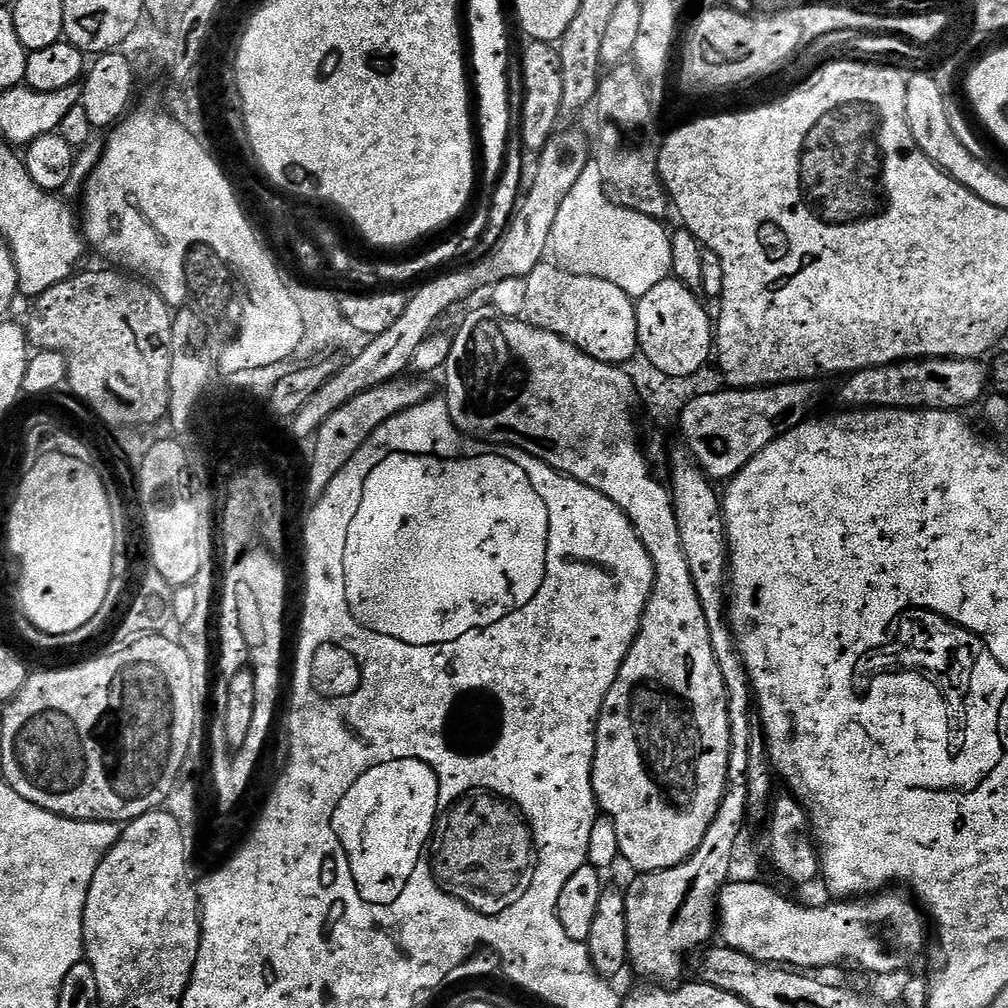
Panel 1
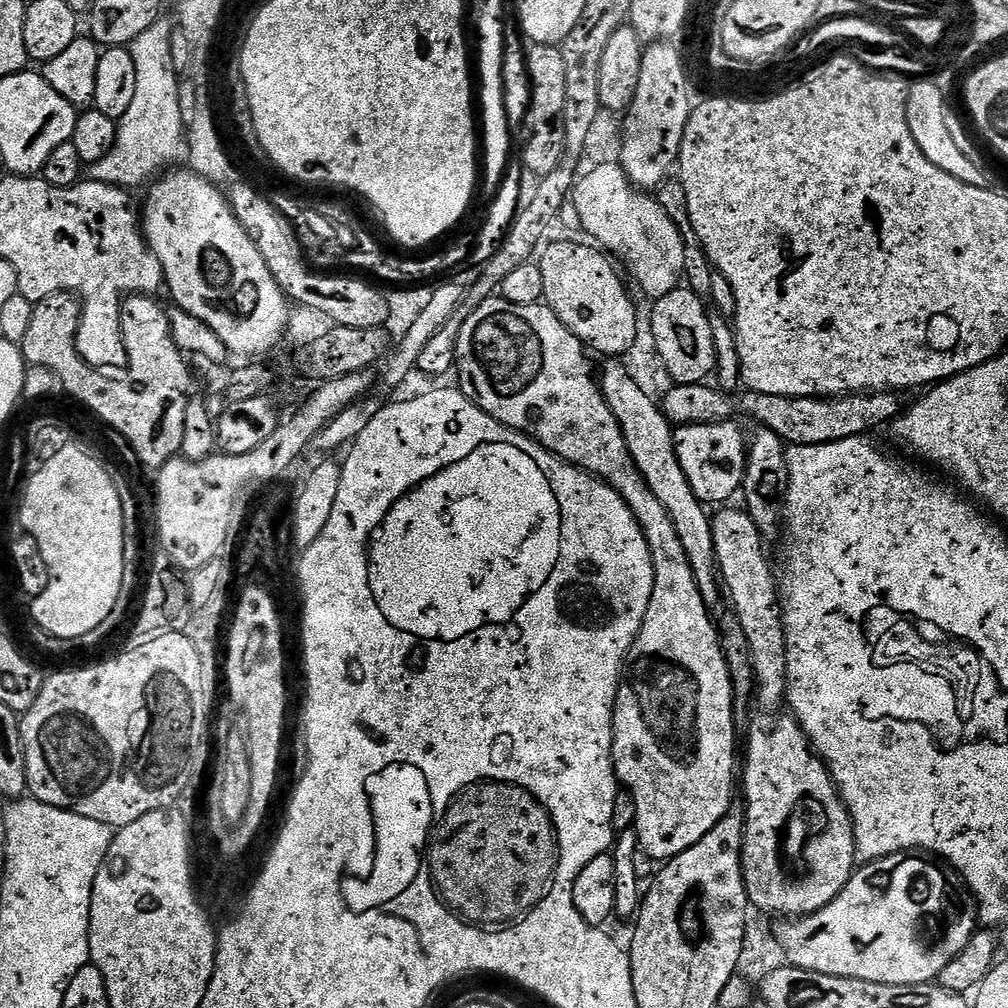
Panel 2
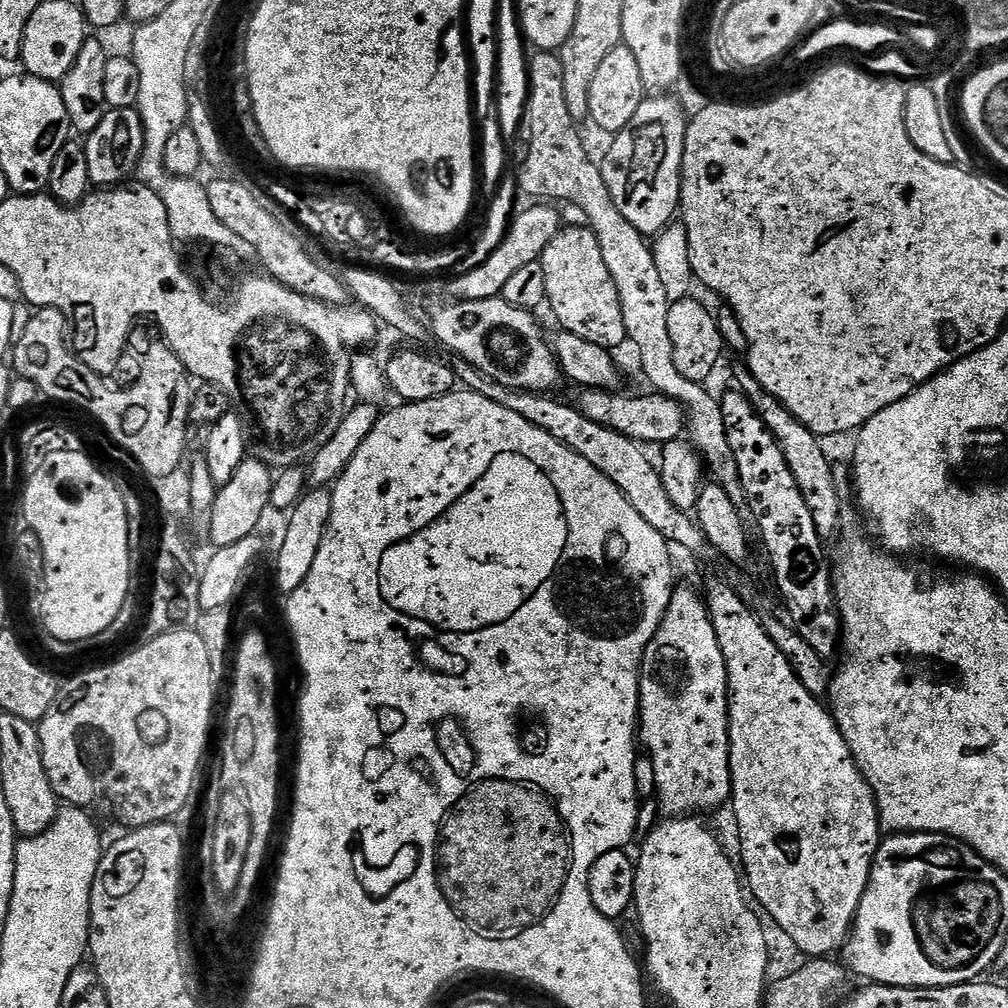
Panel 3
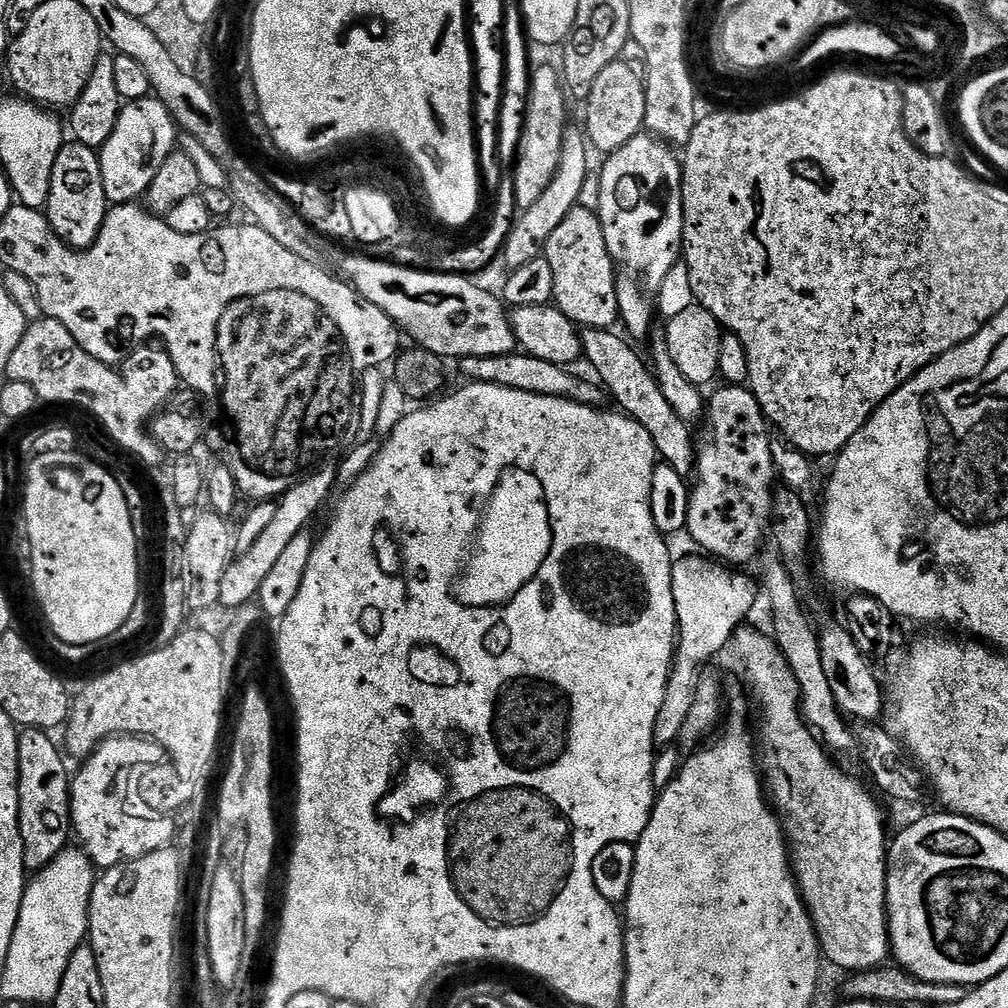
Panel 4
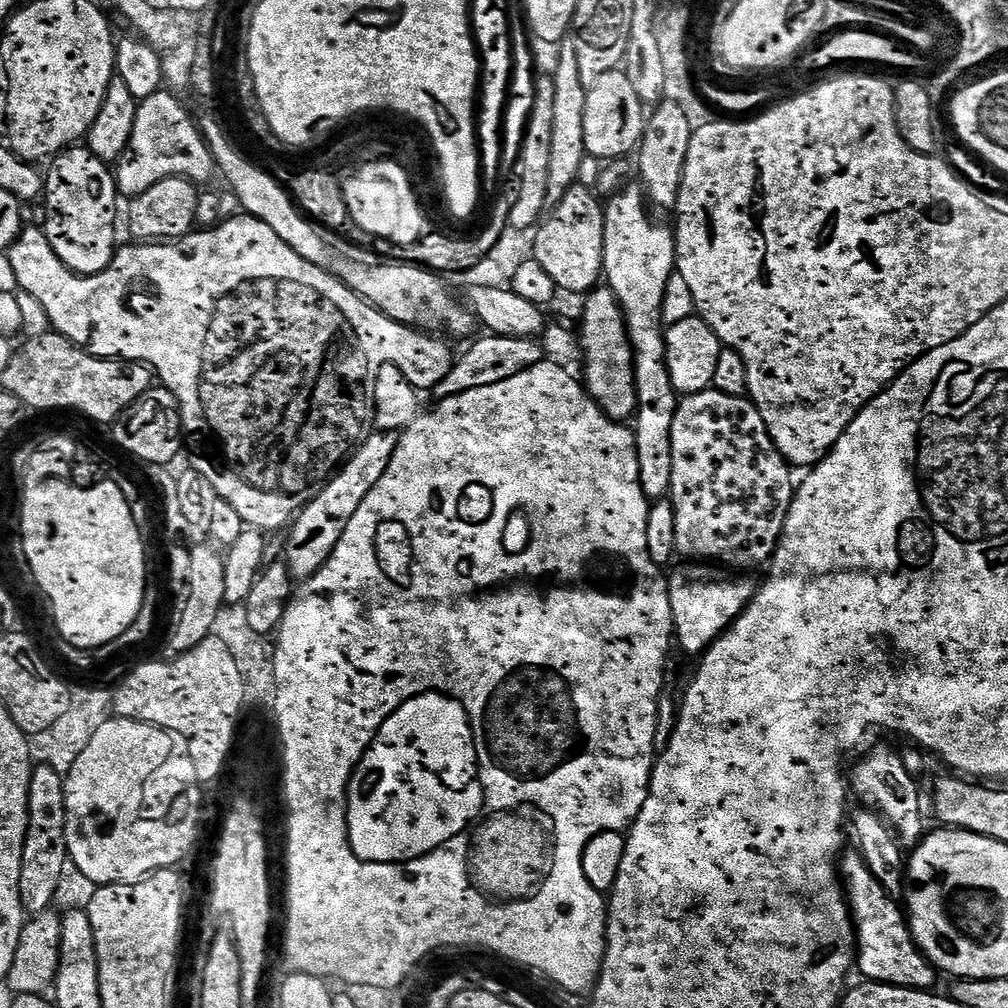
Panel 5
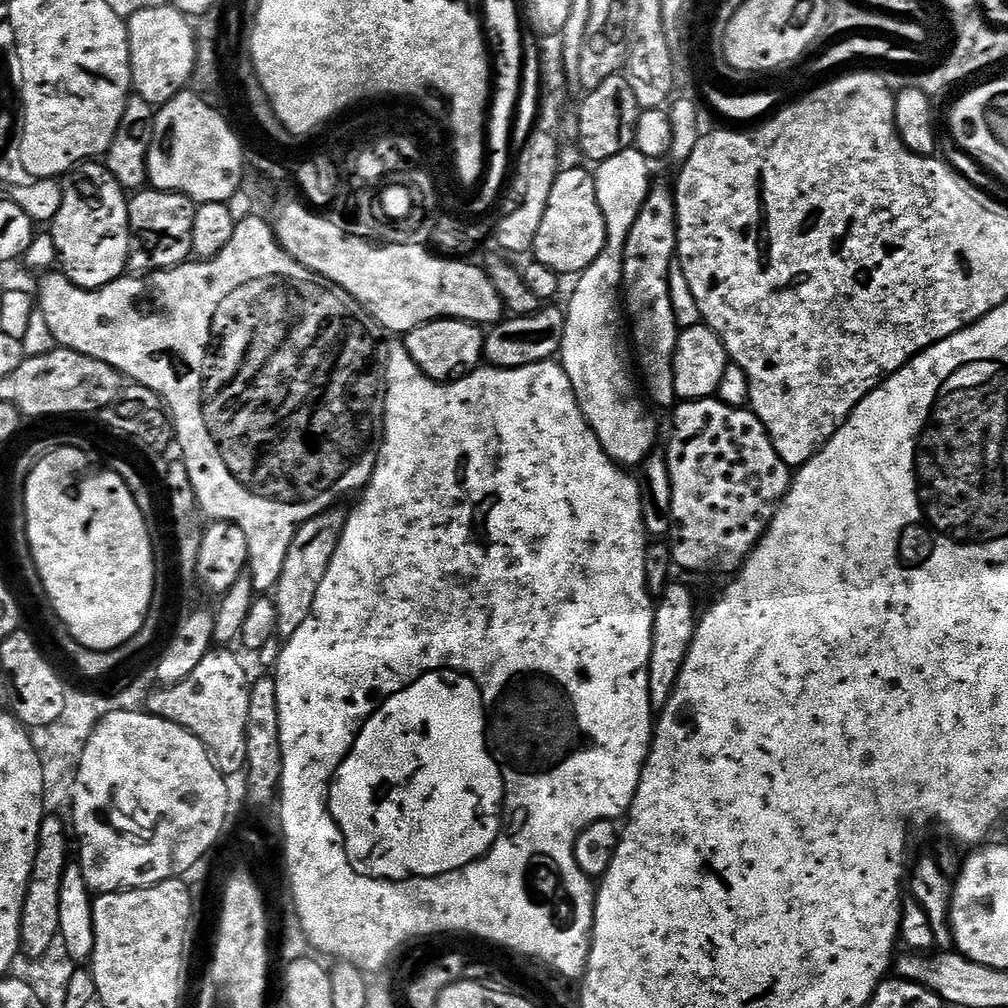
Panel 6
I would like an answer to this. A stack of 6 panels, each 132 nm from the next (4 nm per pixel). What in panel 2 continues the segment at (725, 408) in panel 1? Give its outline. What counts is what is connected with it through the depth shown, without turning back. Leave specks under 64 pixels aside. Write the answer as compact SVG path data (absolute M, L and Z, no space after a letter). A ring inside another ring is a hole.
M736 422L723 424L682 424L675 429L676 453L678 462L682 462L682 470L694 490L694 494L705 506L724 506L732 495L741 491L744 482L744 462L746 459L746 436L740 433Z

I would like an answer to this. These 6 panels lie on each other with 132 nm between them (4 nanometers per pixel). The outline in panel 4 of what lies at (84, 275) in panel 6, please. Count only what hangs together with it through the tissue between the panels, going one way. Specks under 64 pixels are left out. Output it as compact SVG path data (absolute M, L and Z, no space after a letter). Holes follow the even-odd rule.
M75 142L65 143L54 162L46 205L46 215L57 238L69 248L83 250L92 247L92 243L98 238L102 222L108 217L109 207L106 190L102 186L97 149Z

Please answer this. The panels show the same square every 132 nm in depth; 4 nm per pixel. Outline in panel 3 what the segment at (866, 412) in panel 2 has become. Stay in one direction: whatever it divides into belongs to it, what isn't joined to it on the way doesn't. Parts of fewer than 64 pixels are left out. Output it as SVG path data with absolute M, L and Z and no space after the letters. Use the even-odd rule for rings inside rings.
M584 388L581 396L574 400L575 407L582 415L585 415L592 422L600 423L602 427L612 428L618 434L629 436L630 439L639 442L641 445L657 444L663 446L672 440L679 440L686 432L686 413L684 405L672 400L668 396L659 394L647 394L648 396L619 396L621 393L616 390L605 390L603 388Z

